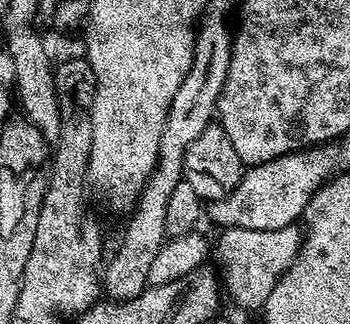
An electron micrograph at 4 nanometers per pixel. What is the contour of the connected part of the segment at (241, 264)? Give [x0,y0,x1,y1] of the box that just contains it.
[215,225,303,303]

